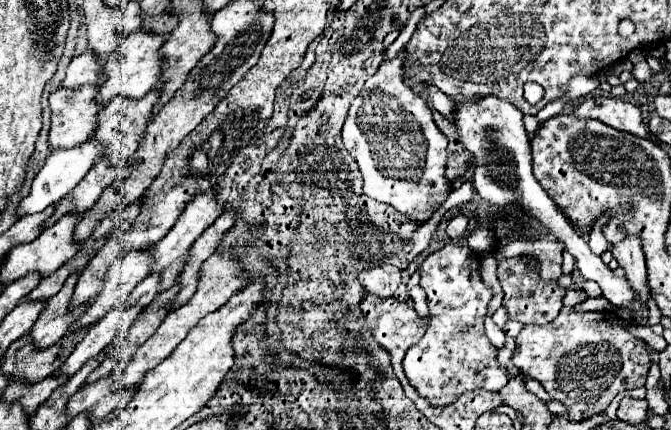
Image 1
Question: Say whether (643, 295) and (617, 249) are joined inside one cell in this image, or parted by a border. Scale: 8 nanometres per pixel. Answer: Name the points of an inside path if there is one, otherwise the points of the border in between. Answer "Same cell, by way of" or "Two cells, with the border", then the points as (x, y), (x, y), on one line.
Same cell, by way of (633, 271)

